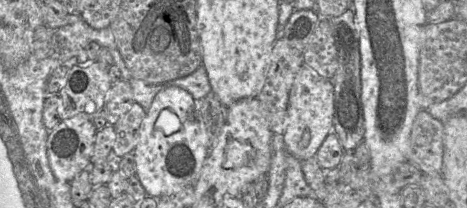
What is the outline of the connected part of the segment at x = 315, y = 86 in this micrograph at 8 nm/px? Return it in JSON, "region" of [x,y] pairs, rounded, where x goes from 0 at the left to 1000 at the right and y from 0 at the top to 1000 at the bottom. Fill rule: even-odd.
{"region":[[[651,303],[619,442],[606,668],[617,736],[642,774],[675,755],[698,654],[713,625],[715,428],[711,389],[672,346]]]}

